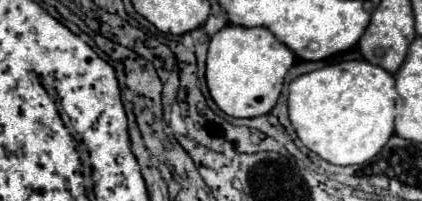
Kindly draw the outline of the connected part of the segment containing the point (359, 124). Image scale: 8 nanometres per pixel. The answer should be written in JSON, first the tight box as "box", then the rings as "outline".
{"box":[289,60,401,166],"outline":[[[365,60],[331,64],[289,84],[289,118],[299,140],[337,166],[365,164],[377,156],[393,136],[395,114],[401,104],[395,74]]]}

